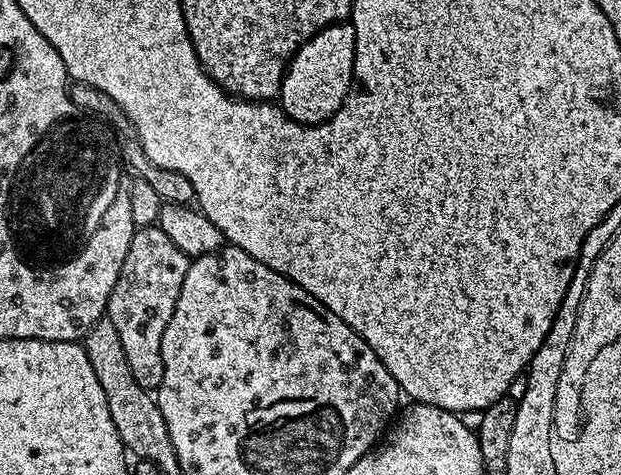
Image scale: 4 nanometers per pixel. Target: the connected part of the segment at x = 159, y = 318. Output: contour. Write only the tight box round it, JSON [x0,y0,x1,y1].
[106,224,191,391]

